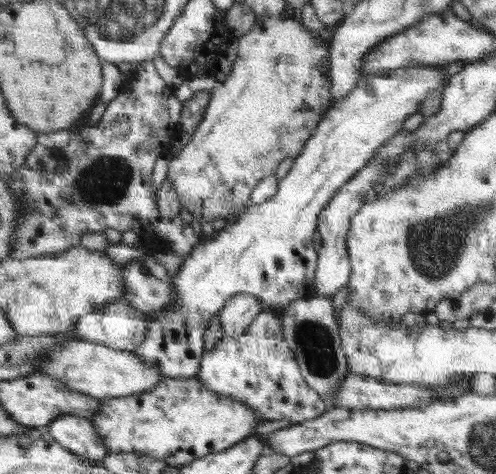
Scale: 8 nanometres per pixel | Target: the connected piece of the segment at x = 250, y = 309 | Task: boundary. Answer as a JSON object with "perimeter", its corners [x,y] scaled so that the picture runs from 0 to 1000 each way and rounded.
{"perimeter":[[[482,618],[464,629],[438,662],[454,711],[480,711],[498,700],[502,686],[526,658],[526,633],[508,620]]]}

